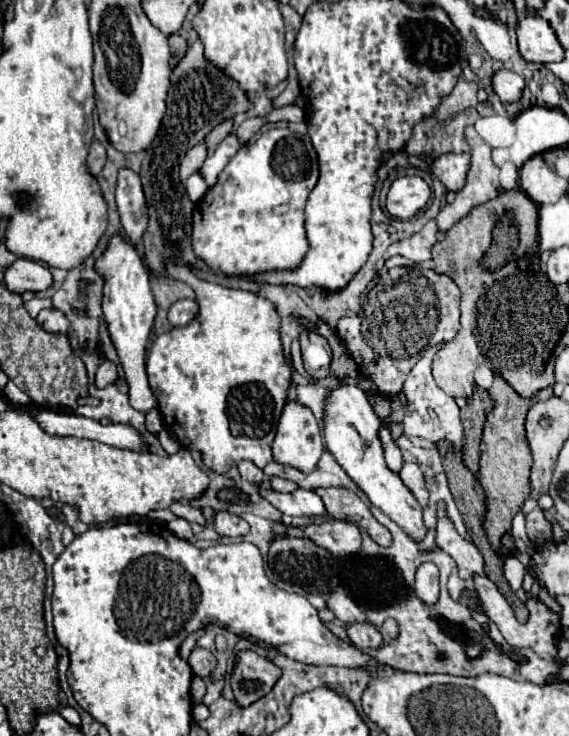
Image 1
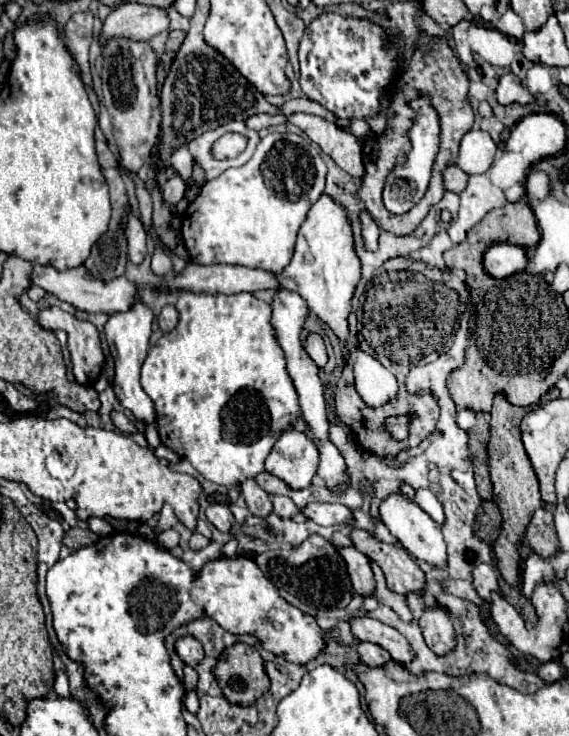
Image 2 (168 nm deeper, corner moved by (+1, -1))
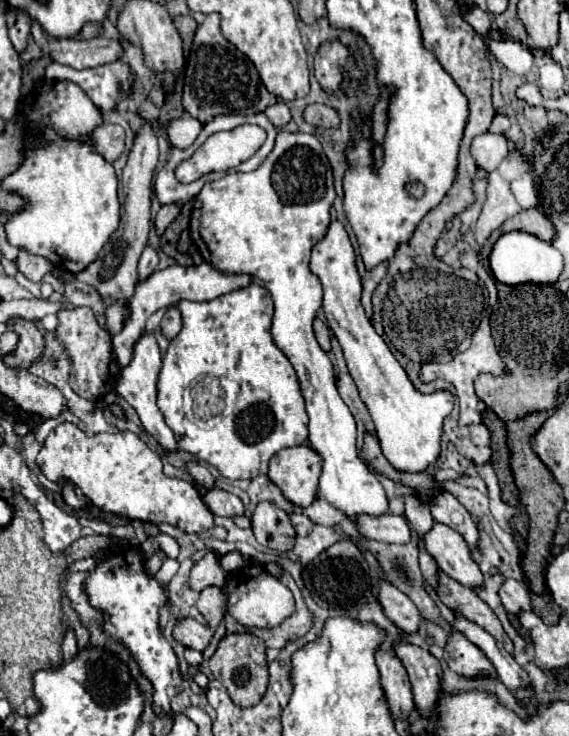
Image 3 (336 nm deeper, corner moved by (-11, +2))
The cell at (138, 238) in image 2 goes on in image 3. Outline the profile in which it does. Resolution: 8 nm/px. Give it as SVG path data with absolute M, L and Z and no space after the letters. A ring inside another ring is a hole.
M146 246L142 256L140 256L140 264L138 264L138 276L140 280L148 278L158 266L158 252L152 246Z

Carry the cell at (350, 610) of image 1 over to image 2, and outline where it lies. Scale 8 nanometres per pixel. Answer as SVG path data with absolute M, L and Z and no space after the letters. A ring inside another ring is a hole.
M370 617L352 619L350 623L352 623L352 633L360 641L370 641L374 645L380 645L382 649L386 649L390 653L394 663L406 667L414 659L414 651L412 651L410 643L396 629L384 625L376 619L370 619Z

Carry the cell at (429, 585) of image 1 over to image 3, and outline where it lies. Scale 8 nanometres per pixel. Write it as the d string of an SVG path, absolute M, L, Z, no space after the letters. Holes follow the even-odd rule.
M452 630L444 648L444 660L448 666L462 674L462 676L482 676L482 674L494 674L492 662L486 658L486 654L464 634Z

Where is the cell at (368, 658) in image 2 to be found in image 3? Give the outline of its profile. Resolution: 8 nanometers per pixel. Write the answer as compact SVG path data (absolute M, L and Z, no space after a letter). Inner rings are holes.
M376 650L376 666L380 670L380 682L386 692L390 710L398 718L408 718L414 710L414 700L404 664L392 652Z

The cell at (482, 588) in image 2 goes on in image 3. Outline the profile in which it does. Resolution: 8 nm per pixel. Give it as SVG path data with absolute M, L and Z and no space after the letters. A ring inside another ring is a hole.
M512 578L504 580L504 586L500 586L500 600L504 608L512 614L518 614L520 610L530 610L528 590L518 580L512 580Z

